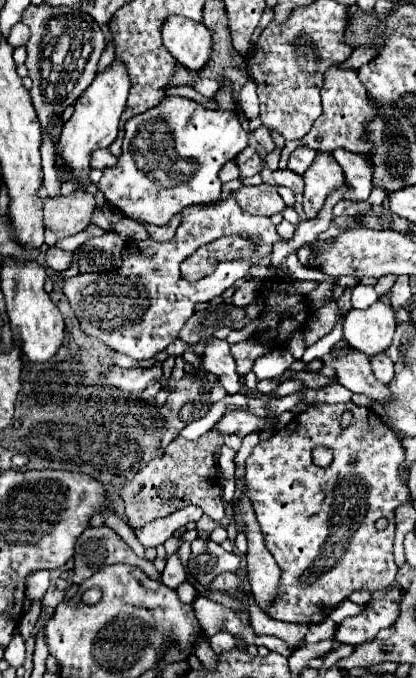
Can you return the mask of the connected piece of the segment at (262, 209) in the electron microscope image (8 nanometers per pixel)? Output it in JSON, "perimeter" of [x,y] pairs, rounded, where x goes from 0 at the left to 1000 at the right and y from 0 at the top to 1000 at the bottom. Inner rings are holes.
{"perimeter":[[[625,271],[625,274],[582,274],[572,283],[558,286],[572,301],[615,319],[654,319],[688,307],[678,289],[668,286],[663,274]]]}

